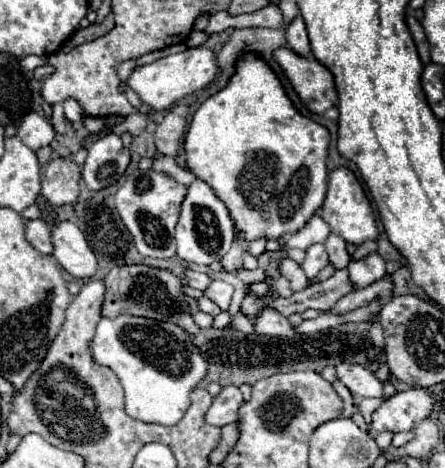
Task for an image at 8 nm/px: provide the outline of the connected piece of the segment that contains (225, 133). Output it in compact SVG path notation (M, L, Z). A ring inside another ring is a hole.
M246 52L238 64L236 74L224 90L210 96L196 110L186 140L186 168L202 182L206 182L214 194L226 204L234 222L234 242L230 252L220 260L224 272L236 272L242 268L242 256L248 252L250 242L258 238L278 240L284 234L298 232L322 206L328 184L326 156L330 134L324 126L298 114L286 96L280 80L268 64L254 52Z

